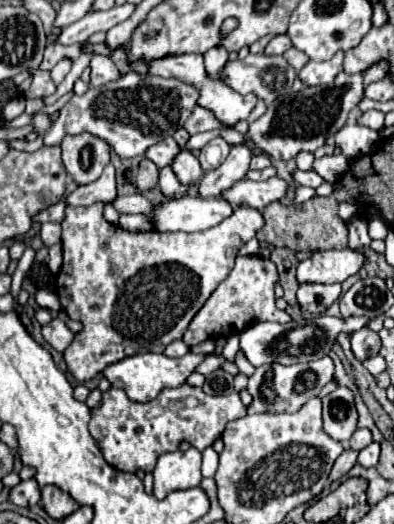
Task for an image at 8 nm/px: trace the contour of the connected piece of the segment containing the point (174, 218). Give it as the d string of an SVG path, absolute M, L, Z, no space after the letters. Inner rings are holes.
M180 198L164 202L154 212L154 224L160 232L198 232L216 226L228 218L234 208L222 198Z

